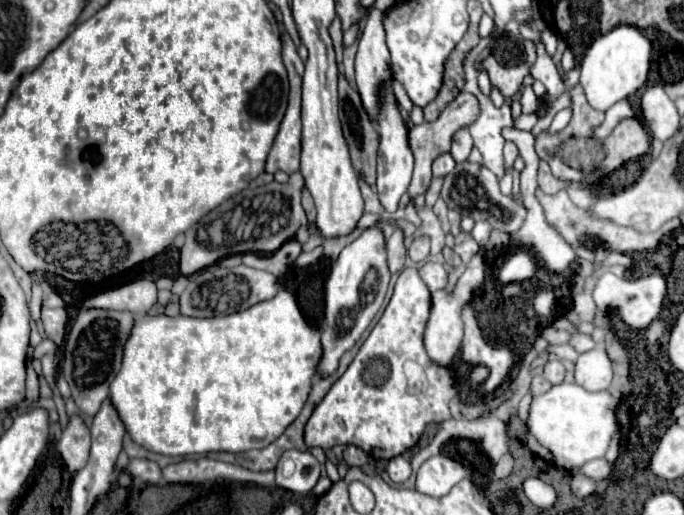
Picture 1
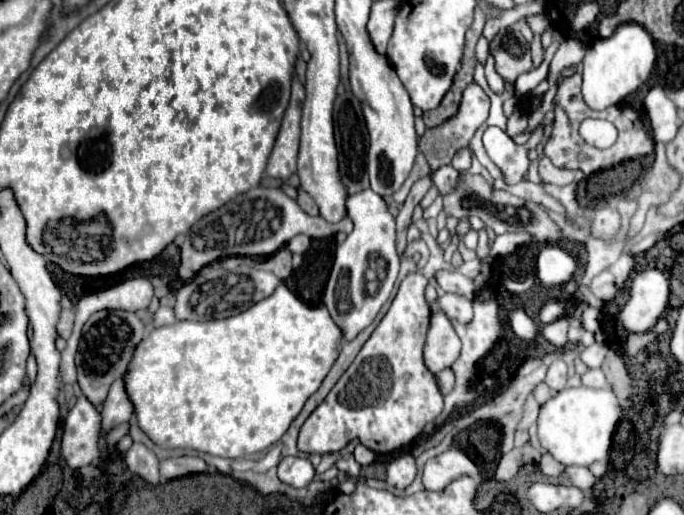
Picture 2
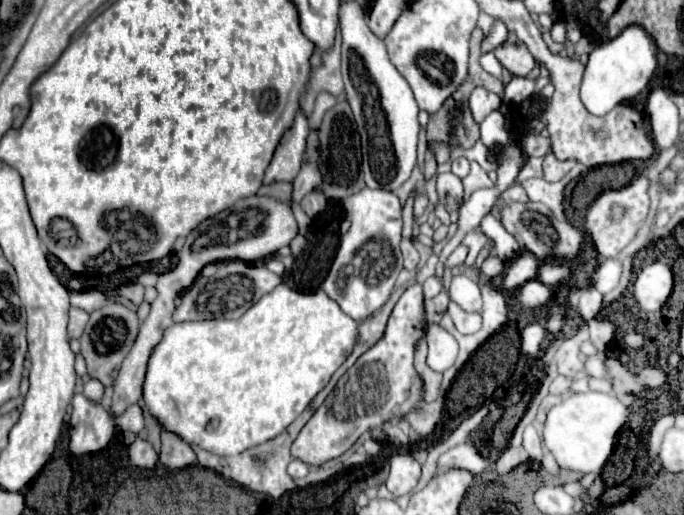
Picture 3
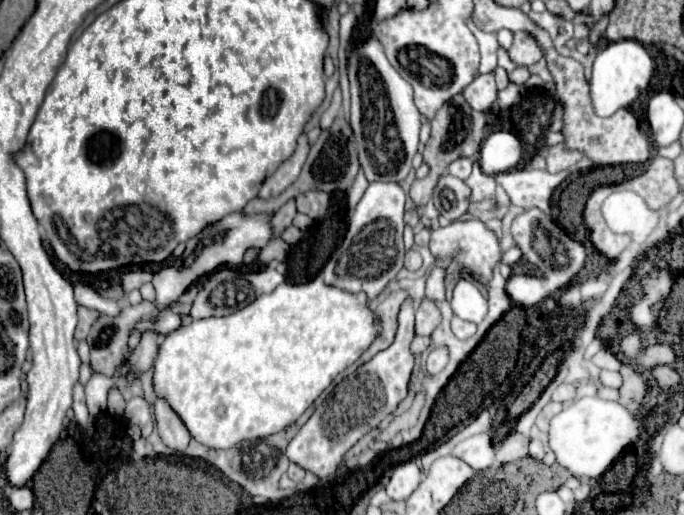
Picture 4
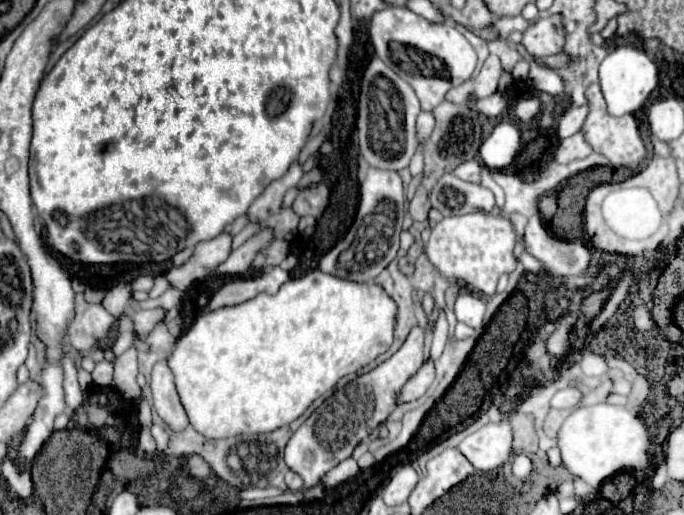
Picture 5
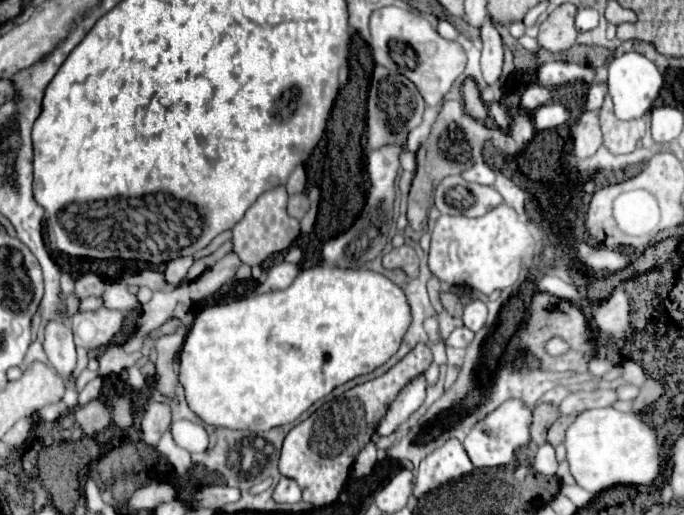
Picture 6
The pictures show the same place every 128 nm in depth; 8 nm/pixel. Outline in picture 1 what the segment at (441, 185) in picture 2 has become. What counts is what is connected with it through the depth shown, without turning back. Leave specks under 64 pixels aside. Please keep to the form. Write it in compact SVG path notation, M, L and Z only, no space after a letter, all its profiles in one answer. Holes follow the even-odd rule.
M450 152L440 154L440 156L434 160L434 164L432 164L432 174L434 174L434 176L446 176L448 172L452 172L454 164L456 164L456 162L454 162L454 158L452 158Z

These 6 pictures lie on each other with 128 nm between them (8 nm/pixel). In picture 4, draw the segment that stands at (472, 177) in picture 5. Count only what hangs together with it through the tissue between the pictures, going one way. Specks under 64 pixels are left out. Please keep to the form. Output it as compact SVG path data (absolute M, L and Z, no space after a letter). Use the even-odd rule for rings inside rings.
M460 158L460 160L454 160L450 166L448 166L448 172L460 180L466 180L472 172L472 158Z

